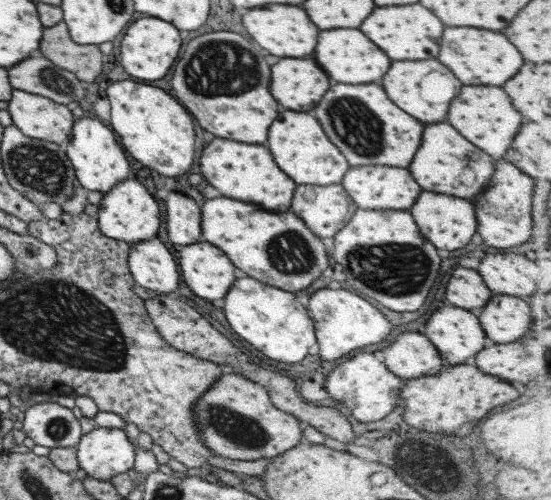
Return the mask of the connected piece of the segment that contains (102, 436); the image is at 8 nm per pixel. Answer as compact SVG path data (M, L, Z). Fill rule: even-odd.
M97 427L80 437L75 447L77 464L88 477L109 481L111 477L124 473L133 467L135 450L121 429Z

